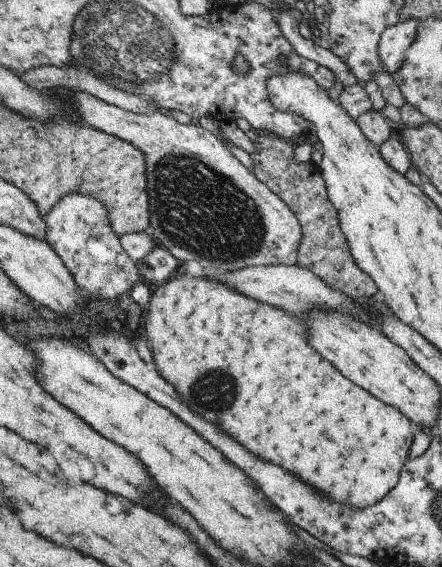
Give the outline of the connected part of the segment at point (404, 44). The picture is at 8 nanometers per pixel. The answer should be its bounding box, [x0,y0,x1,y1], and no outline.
[378,19,419,75]

